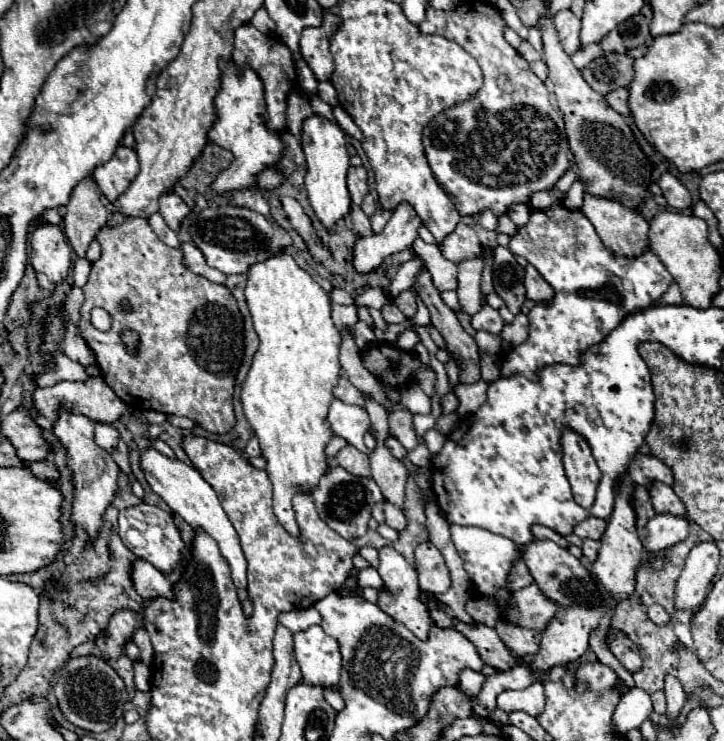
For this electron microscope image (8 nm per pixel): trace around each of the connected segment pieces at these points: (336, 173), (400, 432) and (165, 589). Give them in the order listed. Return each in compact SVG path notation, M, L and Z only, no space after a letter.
M312 115L304 121L302 149L304 149L306 165L308 165L308 173L304 179L308 201L314 209L316 219L324 225L324 229L330 229L336 225L338 219L344 219L352 207L352 199L346 189L346 173L350 167L350 155L346 149L344 133L336 123L330 123L318 115Z
M406 409L390 413L390 433L406 447L406 451L410 451L418 445L414 425L412 425L412 413Z
M142 559L134 561L134 565L132 565L132 579L134 579L136 591L144 599L158 599L158 597L174 599L172 583L166 579L164 573L160 573L148 561L142 561Z

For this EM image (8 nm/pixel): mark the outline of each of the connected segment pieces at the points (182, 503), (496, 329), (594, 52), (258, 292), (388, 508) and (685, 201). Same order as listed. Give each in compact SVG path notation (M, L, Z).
M146 449L142 453L142 469L144 469L144 475L146 475L148 483L152 485L152 489L168 503L168 507L176 515L180 515L190 527L208 533L218 543L222 557L228 561L228 567L230 567L230 573L232 573L232 581L236 585L238 599L240 599L240 603L244 607L244 613L246 613L246 617L250 617L252 615L252 601L250 601L248 591L246 591L248 589L248 581L246 581L246 557L242 553L238 533L232 527L230 519L226 517L216 491L202 479L202 475L194 467L190 467L190 465L178 461L178 459L168 459L162 453L158 453L156 449Z
M484 305L474 317L472 317L472 327L476 331L490 331L490 333L500 333L504 323L502 323L502 317L498 315L496 309L492 309L490 305Z
M588 45L588 49L578 49L574 55L572 55L572 61L576 67L586 67L590 61L594 61L596 57L602 57L604 51L602 47L598 45Z
M286 253L252 265L248 269L248 285L244 295L254 319L254 329L260 337L260 347L254 355L252 369L242 385L242 405L246 419L260 441L262 457L266 459L266 473L274 487L274 513L280 525L292 537L298 537L300 527L296 521L296 511L292 507L292 497L296 493L310 495L318 487L320 477L326 475L326 471L330 469L324 449L334 433L326 417L328 407L334 399L332 389L342 377L342 367L338 361L340 333L330 317L332 309L328 293Z
M388 501L384 503L384 515L386 515L386 525L390 525L396 531L406 529L406 513L402 509L398 509L396 505L390 505Z
M666 172L659 180L658 185L664 191L664 197L668 199L668 205L674 209L686 209L692 205L690 191L682 185L682 181L676 175Z

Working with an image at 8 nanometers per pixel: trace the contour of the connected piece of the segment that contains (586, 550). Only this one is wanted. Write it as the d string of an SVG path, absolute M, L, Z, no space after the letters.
M584 539L584 545L582 545L582 553L584 557L594 563L596 557L598 557L598 549L600 549L600 541L594 541L594 539Z

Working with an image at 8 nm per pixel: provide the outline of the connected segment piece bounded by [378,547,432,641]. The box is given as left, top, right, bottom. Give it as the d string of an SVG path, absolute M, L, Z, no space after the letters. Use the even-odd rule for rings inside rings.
M384 547L380 549L380 567L378 573L384 581L380 593L378 593L378 607L390 615L394 621L406 625L418 639L426 641L428 639L428 631L432 627L432 619L428 613L428 607L422 603L420 599L420 585L418 585L418 575L414 571L414 567L392 547Z

